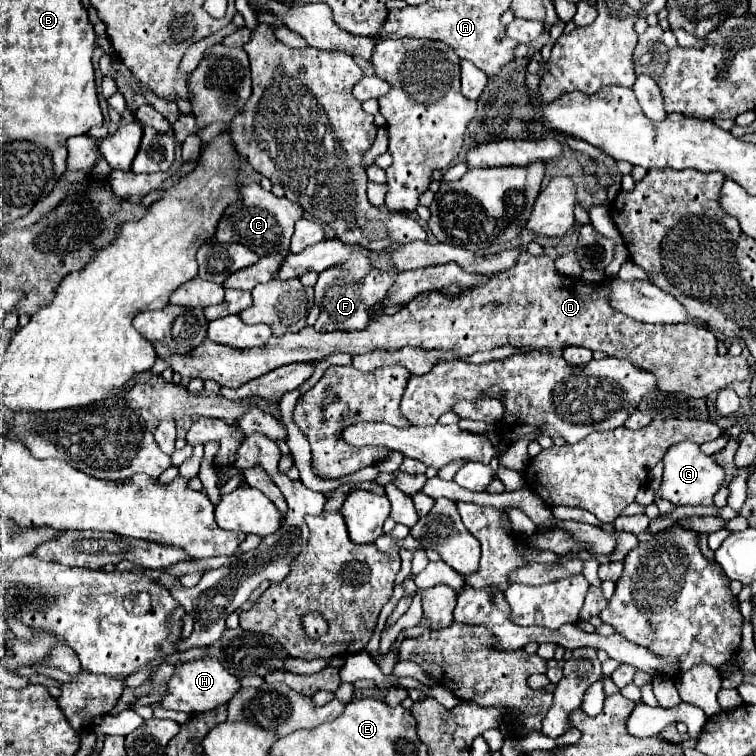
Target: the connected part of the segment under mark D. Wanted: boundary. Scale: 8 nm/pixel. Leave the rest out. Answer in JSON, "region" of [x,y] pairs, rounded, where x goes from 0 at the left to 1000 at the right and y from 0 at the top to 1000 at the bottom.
{"region":[[[692,333],[689,341],[681,347],[679,354],[657,362],[644,376],[636,376],[631,381],[615,384],[607,392],[589,392],[583,386],[570,389],[554,389],[541,402],[536,402],[525,415],[512,418],[504,415],[499,421],[491,421],[483,437],[440,437],[440,439],[419,439],[417,434],[401,434],[396,439],[380,439],[374,444],[358,444],[353,458],[345,460],[327,460],[313,463],[295,455],[284,455],[279,450],[271,450],[266,460],[258,460],[250,471],[229,471],[226,466],[218,466],[213,455],[205,455],[205,466],[210,474],[224,471],[224,481],[231,492],[247,500],[269,500],[269,503],[284,503],[292,511],[316,513],[319,508],[348,497],[369,484],[390,481],[390,479],[419,479],[427,471],[435,468],[483,468],[493,463],[530,463],[536,458],[549,458],[560,463],[597,463],[604,471],[623,471],[634,463],[652,463],[660,458],[681,458],[692,460],[694,466],[721,466],[742,471],[745,460],[750,458],[771,458],[779,463],[798,463],[803,471],[811,474],[829,474],[843,487],[866,495],[869,513],[877,519],[901,519],[911,526],[935,526],[943,519],[951,519],[962,513],[967,505],[983,505],[993,497],[991,479],[985,471],[967,471],[967,468],[951,468],[946,444],[933,431],[919,429],[853,429],[843,426],[832,418],[821,418],[821,413],[811,413],[803,399],[803,381],[798,376],[774,376],[763,368],[747,368],[739,365],[739,360],[731,352],[731,344],[726,339],[708,341],[700,333]]]}

